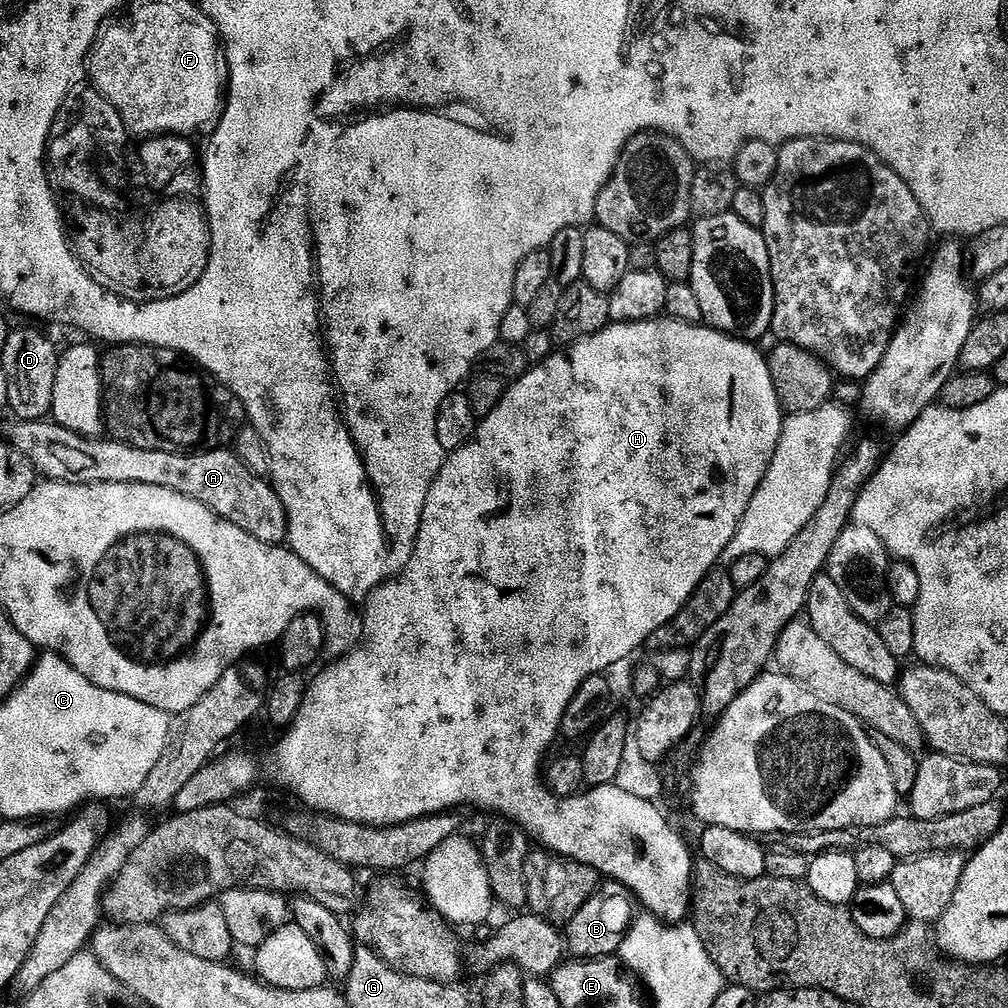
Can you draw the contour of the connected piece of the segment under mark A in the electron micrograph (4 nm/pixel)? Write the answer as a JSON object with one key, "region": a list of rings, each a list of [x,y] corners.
{"region":[[[21,420],[12,422],[8,428],[7,443],[11,445],[45,481],[61,480],[63,484],[145,484],[146,486],[162,486],[166,490],[174,490],[178,494],[182,494],[186,498],[194,498],[194,502],[202,502],[202,506],[206,506],[216,516],[221,516],[226,522],[230,522],[234,526],[238,526],[242,530],[246,530],[246,534],[250,534],[254,538],[258,538],[258,542],[263,544],[271,544],[280,546],[287,541],[288,538],[288,519],[286,518],[286,510],[282,506],[282,502],[278,498],[278,494],[272,489],[271,483],[265,477],[256,476],[246,465],[236,457],[235,451],[229,450],[227,447],[216,448],[213,452],[167,452],[166,450],[138,450],[129,444],[121,444],[118,440],[111,438],[89,438],[79,436],[77,432],[66,430],[55,422],[37,422],[35,420]]]}

